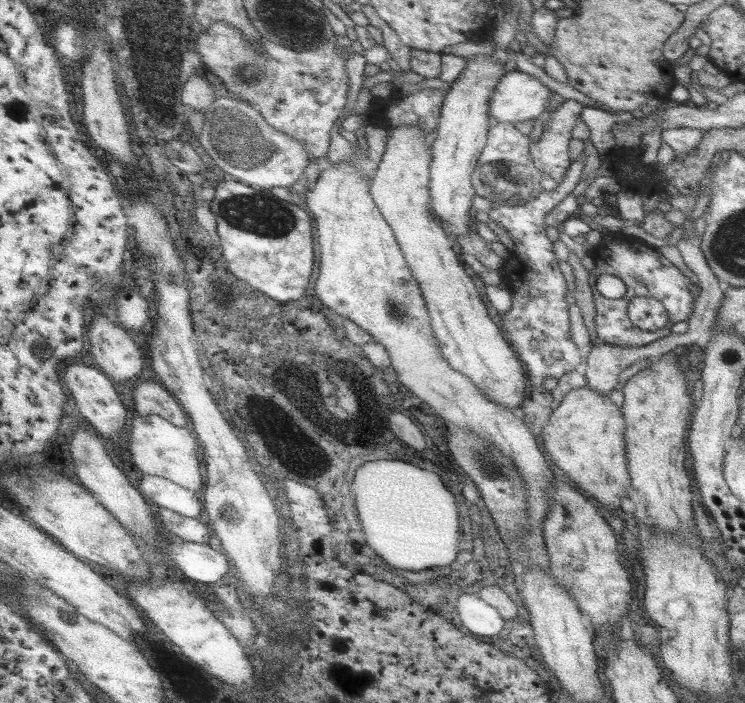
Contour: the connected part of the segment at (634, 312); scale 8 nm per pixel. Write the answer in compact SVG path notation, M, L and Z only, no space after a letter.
M634 297L627 307L630 322L640 330L655 331L664 328L669 319L663 304L652 297Z

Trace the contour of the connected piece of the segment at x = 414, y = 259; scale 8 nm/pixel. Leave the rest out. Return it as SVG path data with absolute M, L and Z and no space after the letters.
M418 125L392 129L388 133L385 151L375 175L369 180L370 197L390 225L411 275L422 291L431 318L431 329L446 363L469 378L492 402L508 410L521 408L526 399L524 390L526 390L527 374L524 365L506 341L500 326L497 326L488 314L474 282L462 267L461 255L456 254L452 249L453 240L448 238L441 221L432 212L429 194L430 161L430 145L427 144L426 133Z

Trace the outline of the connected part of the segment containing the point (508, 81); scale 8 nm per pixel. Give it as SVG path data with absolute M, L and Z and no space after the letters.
M520 71L506 73L490 94L490 119L510 125L538 119L550 98L552 92L541 80Z

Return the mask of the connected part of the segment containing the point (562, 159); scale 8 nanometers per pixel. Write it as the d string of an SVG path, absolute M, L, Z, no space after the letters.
M565 100L550 115L541 138L536 143L531 142L533 167L557 183L563 181L572 160L568 142L573 138L572 130L579 124L582 107L575 100Z

